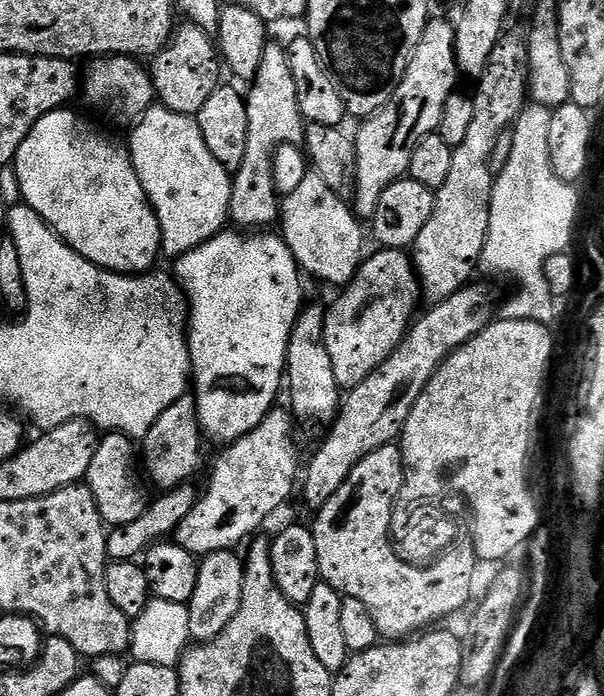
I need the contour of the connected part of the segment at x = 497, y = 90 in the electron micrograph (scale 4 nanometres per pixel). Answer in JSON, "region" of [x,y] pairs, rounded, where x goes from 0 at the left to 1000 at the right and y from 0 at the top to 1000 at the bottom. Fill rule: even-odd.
{"region":[[[846,49],[836,50],[825,66],[818,66],[818,78],[811,78],[811,95],[795,111],[795,121],[785,131],[785,171],[772,191],[772,200],[765,210],[748,214],[752,228],[745,239],[745,250],[732,267],[720,272],[722,295],[712,307],[712,319],[699,325],[699,336],[692,336],[685,361],[680,364],[682,378],[689,382],[689,391],[695,395],[699,425],[710,438],[732,434],[745,428],[757,417],[768,412],[783,401],[781,397],[798,379],[801,355],[805,353],[805,336],[811,330],[811,284],[815,283],[815,260],[818,257],[818,240],[815,241],[815,223],[828,207],[828,200],[853,180],[854,171],[868,159],[877,144],[877,105],[874,102],[874,65]]]}

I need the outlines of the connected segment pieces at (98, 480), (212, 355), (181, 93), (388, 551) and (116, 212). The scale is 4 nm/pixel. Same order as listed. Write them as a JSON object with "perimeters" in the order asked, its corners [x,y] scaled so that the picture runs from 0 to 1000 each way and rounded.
{"perimeters":[[[[179,621],[164,628],[156,647],[156,664],[149,664],[142,694],[156,710],[156,721],[162,721],[166,743],[179,756],[197,756],[235,744],[248,723],[248,711],[238,703],[235,672],[228,665],[228,644],[219,638],[224,638],[220,628],[204,626],[199,621]]],[[[382,330],[363,333],[361,338],[343,345],[334,353],[328,353],[321,359],[315,359],[308,366],[296,369],[290,375],[291,386],[288,386],[288,395],[311,428],[311,507],[318,516],[315,546],[321,553],[325,593],[331,602],[331,619],[338,622],[349,636],[353,632],[354,636],[364,638],[363,641],[376,641],[394,629],[414,624],[414,618],[421,618],[421,612],[427,612],[427,606],[434,606],[434,601],[440,601],[440,595],[450,591],[459,579],[457,568],[462,563],[465,568],[467,547],[472,545],[477,527],[480,480],[487,463],[497,455],[497,444],[505,435],[503,414],[497,409],[500,386],[490,378],[488,368],[482,364],[480,353],[470,346],[467,338],[450,330],[424,330],[416,336],[406,336],[397,330],[384,332],[391,333],[382,333]]],[[[305,32],[285,49],[285,57],[250,88],[252,122],[258,131],[258,144],[288,164],[308,164],[323,168],[334,158],[338,148],[364,125],[368,92],[361,85],[361,69],[353,53],[328,36]]],[[[656,638],[632,641],[619,647],[619,652],[606,652],[606,658],[599,658],[599,664],[593,664],[593,670],[579,675],[579,687],[566,693],[560,710],[553,710],[526,731],[522,737],[523,749],[515,749],[513,753],[520,767],[520,786],[526,790],[531,835],[553,842],[553,848],[570,856],[593,859],[593,865],[606,871],[613,888],[619,888],[619,899],[629,907],[631,915],[649,922],[680,915],[720,898],[715,897],[720,891],[735,891],[740,885],[752,884],[760,874],[773,875],[791,813],[790,799],[775,799],[775,805],[748,805],[748,799],[742,799],[742,805],[735,805],[735,810],[722,810],[715,822],[682,822],[682,816],[669,816],[669,810],[656,805],[646,774],[649,728],[667,694],[669,659],[661,642]]],[[[103,154],[93,157],[89,161],[79,161],[70,170],[63,170],[63,175],[56,175],[50,193],[43,193],[36,210],[30,210],[23,231],[23,243],[28,250],[28,259],[33,263],[33,280],[38,292],[55,299],[55,302],[61,305],[63,309],[66,309],[71,316],[124,359],[124,362],[141,368],[156,382],[172,385],[179,391],[237,394],[257,381],[252,378],[255,378],[258,372],[267,372],[265,326],[262,325],[262,313],[252,300],[252,293],[245,287],[242,273],[235,273],[235,261],[228,261],[228,250],[219,237],[217,217],[214,217],[207,208],[204,213],[195,203],[184,201],[175,191],[164,190],[149,174],[137,172],[129,162],[113,159],[114,157],[111,154]]]]}

